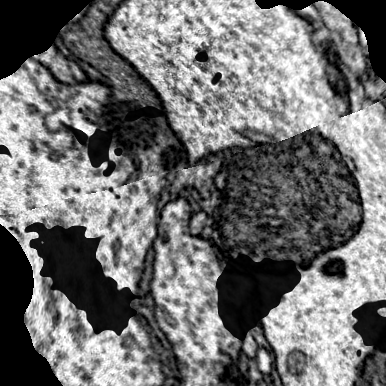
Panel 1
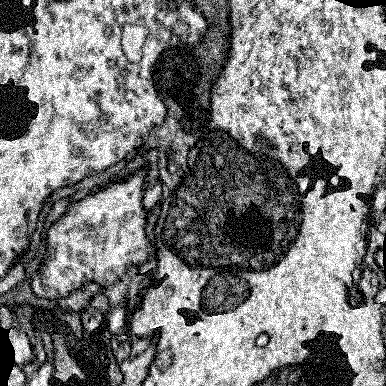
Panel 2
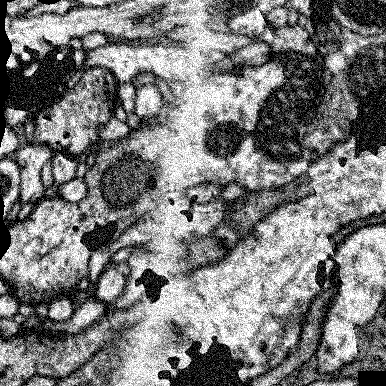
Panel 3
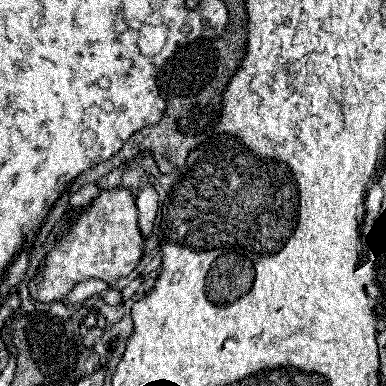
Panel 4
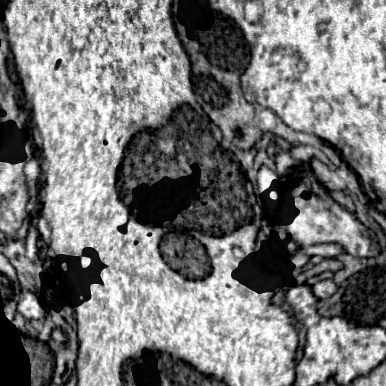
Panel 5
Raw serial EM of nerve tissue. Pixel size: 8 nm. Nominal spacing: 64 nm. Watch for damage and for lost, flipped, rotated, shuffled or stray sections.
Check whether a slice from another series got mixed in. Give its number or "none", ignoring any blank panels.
3

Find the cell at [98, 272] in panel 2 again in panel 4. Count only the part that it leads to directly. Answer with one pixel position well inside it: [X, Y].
[104, 243]

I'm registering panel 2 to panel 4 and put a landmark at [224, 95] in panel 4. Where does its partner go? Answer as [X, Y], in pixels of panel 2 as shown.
[209, 95]

